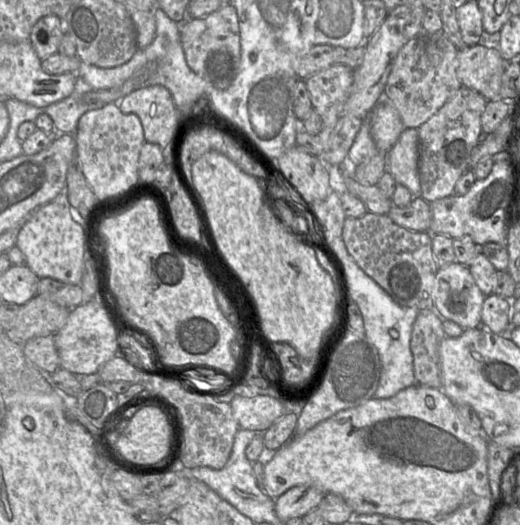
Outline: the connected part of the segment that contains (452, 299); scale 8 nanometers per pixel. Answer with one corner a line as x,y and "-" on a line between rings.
452,262
438,268
432,289
434,310
463,330
484,327
481,310
485,299
469,267

